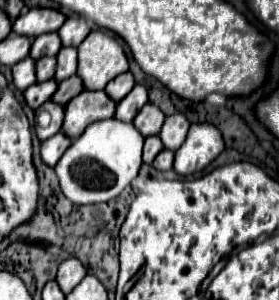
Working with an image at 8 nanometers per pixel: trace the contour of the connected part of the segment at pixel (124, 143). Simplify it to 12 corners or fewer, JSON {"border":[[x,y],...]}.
{"border":[[90,124],[54,166],[74,204],[116,198],[142,164],[144,136]]}

